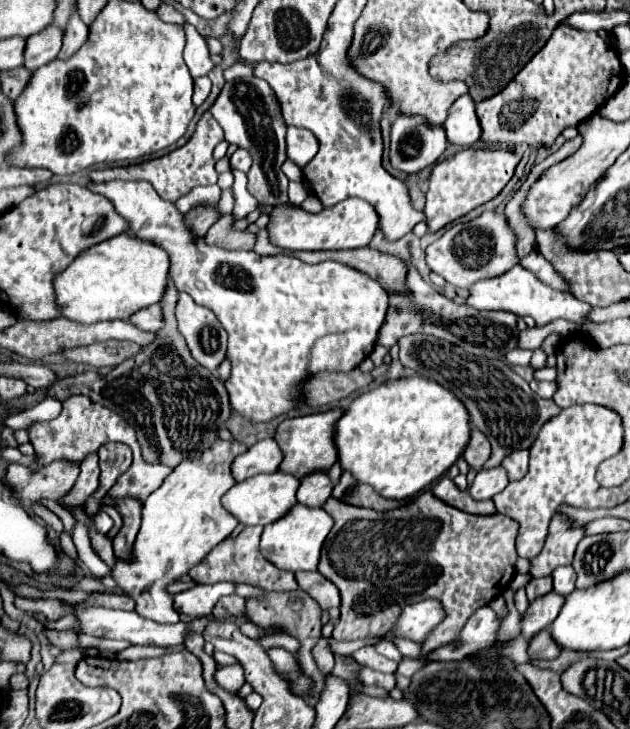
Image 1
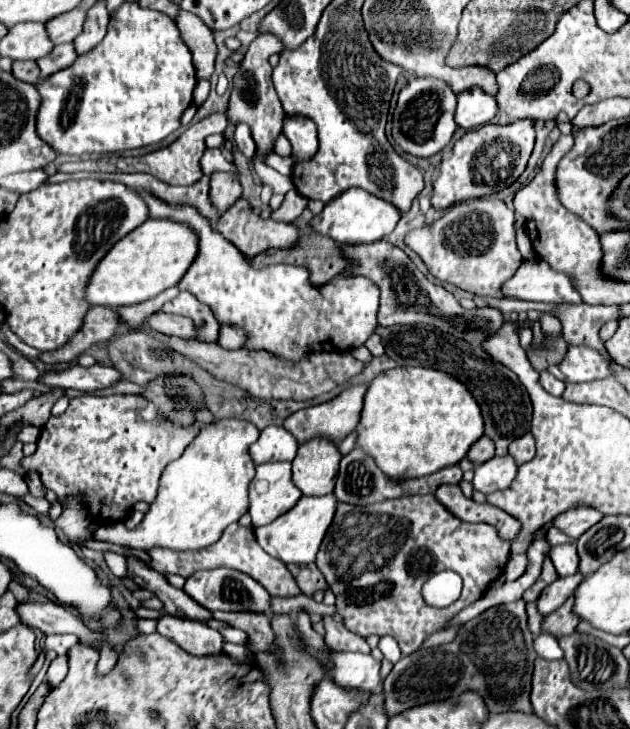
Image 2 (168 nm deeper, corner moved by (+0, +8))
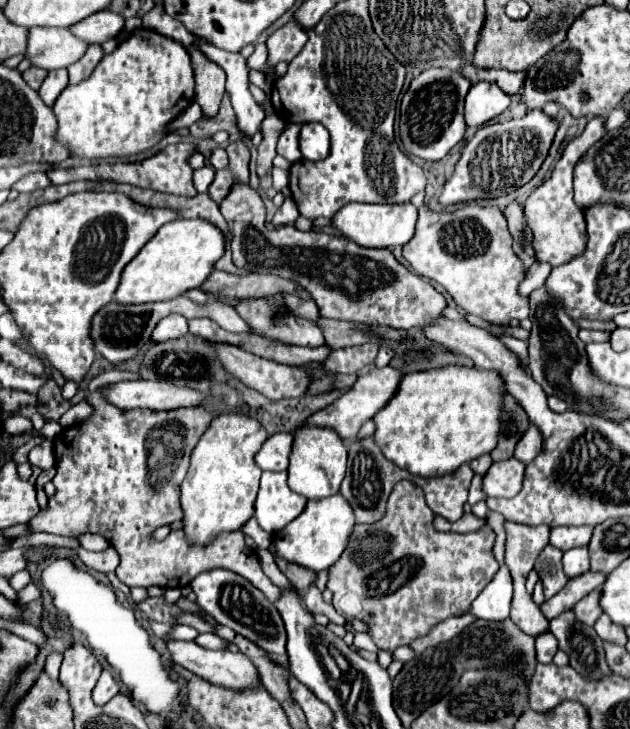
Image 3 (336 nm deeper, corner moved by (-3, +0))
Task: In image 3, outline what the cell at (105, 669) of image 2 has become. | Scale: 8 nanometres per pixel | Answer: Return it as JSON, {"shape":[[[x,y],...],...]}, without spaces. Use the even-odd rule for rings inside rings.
{"shape":[[[104,670],[104,672],[100,674],[94,690],[92,690],[92,698],[94,698],[96,704],[106,704],[118,690],[120,690],[120,686],[116,684],[114,676],[110,674],[110,670]]]}

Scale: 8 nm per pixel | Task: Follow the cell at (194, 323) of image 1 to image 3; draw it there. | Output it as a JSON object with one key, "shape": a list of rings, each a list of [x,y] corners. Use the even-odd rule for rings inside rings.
{"shape":[[[168,314],[158,322],[158,326],[152,332],[152,338],[156,342],[168,340],[168,338],[180,338],[188,334],[188,320],[180,314]]]}

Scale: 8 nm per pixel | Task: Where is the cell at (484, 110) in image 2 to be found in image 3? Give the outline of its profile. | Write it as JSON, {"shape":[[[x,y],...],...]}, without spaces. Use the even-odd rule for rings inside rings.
{"shape":[[[490,82],[474,84],[466,96],[466,106],[464,106],[466,126],[480,128],[492,118],[500,116],[508,106],[510,98],[496,84]]]}

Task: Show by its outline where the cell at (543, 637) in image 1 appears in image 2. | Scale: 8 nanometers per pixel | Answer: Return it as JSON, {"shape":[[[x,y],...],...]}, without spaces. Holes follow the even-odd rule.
{"shape":[[[569,596],[569,600],[559,608],[555,610],[553,614],[545,616],[543,620],[543,630],[555,638],[559,636],[567,636],[567,634],[573,634],[577,624],[581,620],[577,620],[577,616],[573,616],[573,596]]]}

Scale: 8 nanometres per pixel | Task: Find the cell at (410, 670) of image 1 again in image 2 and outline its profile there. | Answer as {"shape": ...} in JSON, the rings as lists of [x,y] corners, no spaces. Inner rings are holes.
{"shape":[[[433,494],[425,496],[403,496],[397,500],[385,500],[379,504],[369,504],[365,508],[339,504],[335,520],[319,548],[317,568],[323,572],[329,588],[337,596],[337,612],[345,620],[345,628],[367,638],[371,634],[377,636],[393,636],[403,656],[419,650],[423,640],[441,630],[459,610],[479,600],[491,580],[503,574],[503,568],[509,560],[509,542],[501,540],[497,530],[489,524],[467,524],[457,520],[451,512],[447,512]],[[441,570],[453,570],[463,578],[463,592],[457,602],[447,608],[427,606],[421,596],[421,586],[425,580]]]}

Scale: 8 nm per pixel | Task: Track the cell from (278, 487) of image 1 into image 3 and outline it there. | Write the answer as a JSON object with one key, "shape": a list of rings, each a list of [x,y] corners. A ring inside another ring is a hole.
{"shape":[[[264,472],[260,478],[254,518],[270,534],[282,530],[288,522],[292,522],[308,502],[304,496],[292,492],[286,480],[286,472]]]}

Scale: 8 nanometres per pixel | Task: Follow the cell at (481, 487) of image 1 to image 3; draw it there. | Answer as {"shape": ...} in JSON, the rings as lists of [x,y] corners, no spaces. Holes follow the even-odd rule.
{"shape":[[[516,458],[494,462],[490,470],[484,474],[482,490],[488,498],[514,498],[524,480],[524,464]]]}

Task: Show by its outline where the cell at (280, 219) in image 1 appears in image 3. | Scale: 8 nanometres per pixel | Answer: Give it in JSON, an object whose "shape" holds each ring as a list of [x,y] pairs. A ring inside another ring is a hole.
{"shape":[[[352,202],[352,204],[346,204],[344,208],[340,208],[332,216],[332,226],[336,226],[342,236],[356,242],[358,246],[394,248],[394,246],[404,246],[414,236],[416,218],[418,218],[418,210],[414,208],[414,204],[362,204],[362,202]]]}

